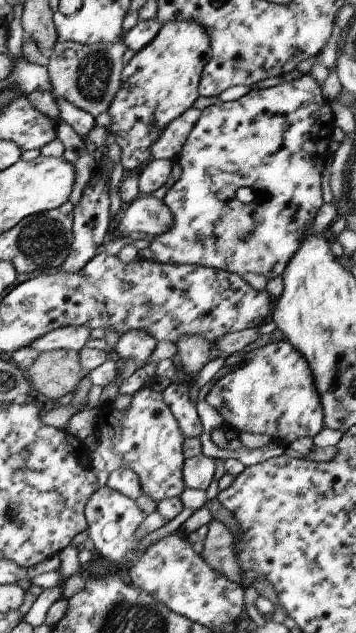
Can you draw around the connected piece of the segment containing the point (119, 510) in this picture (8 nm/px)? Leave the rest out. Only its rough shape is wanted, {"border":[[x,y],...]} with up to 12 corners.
{"border":[[104,485],[83,508],[87,537],[118,568],[132,559],[144,518]]}

